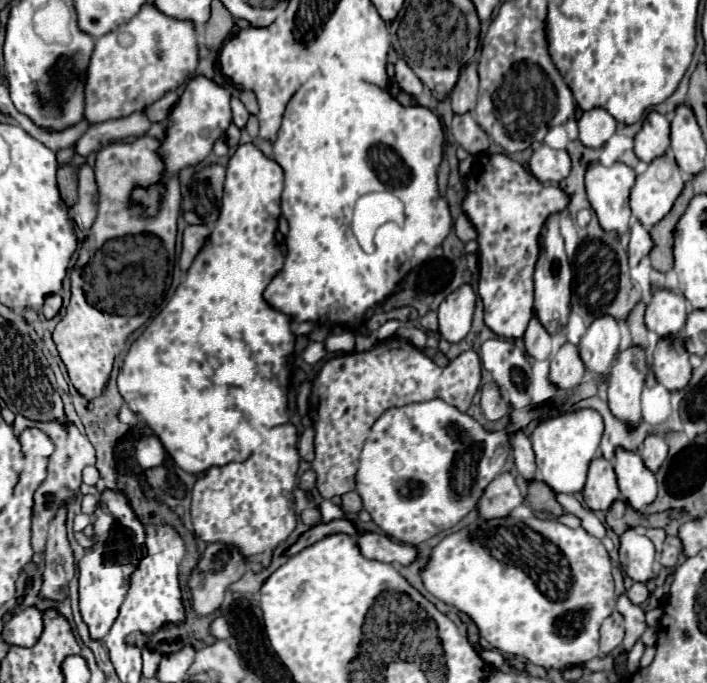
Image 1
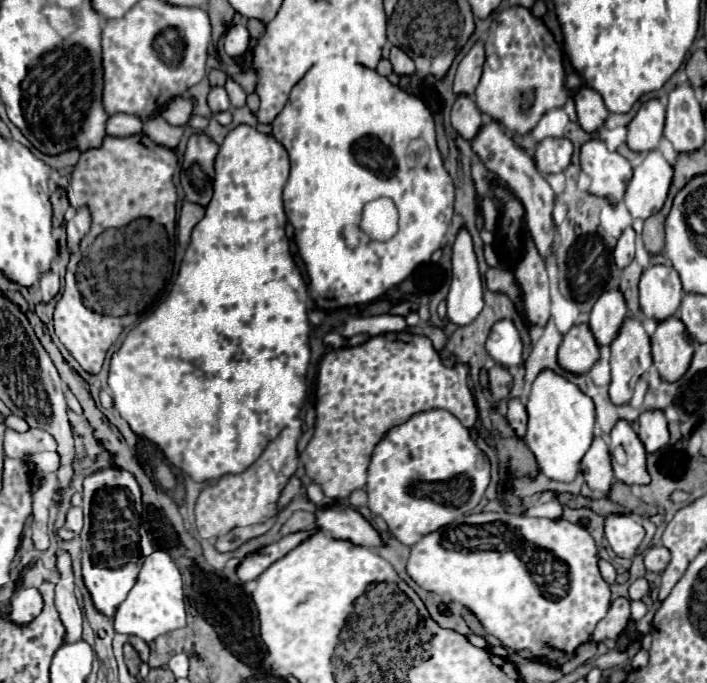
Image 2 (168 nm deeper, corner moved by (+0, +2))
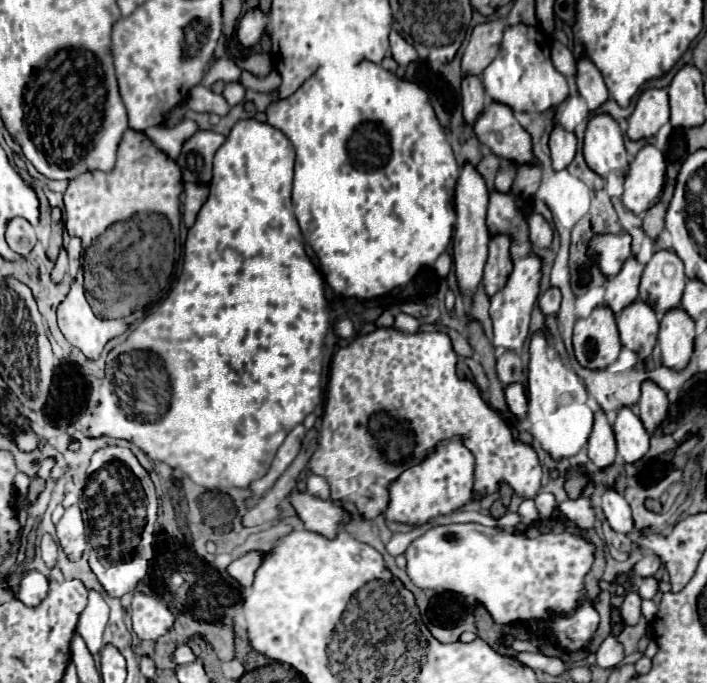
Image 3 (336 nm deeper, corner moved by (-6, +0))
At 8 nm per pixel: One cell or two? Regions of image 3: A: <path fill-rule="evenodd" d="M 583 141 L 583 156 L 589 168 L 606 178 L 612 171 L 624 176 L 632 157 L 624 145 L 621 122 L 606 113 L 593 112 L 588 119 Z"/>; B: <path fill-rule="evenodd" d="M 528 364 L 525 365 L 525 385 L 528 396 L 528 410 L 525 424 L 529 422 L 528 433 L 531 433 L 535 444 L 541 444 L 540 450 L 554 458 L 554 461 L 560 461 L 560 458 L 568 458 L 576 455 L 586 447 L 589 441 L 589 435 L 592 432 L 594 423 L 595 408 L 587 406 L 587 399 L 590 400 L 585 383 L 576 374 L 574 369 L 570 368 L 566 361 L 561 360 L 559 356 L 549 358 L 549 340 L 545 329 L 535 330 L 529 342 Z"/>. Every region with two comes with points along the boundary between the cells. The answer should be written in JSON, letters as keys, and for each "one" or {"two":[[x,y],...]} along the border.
{"A":"one","B":"one"}

